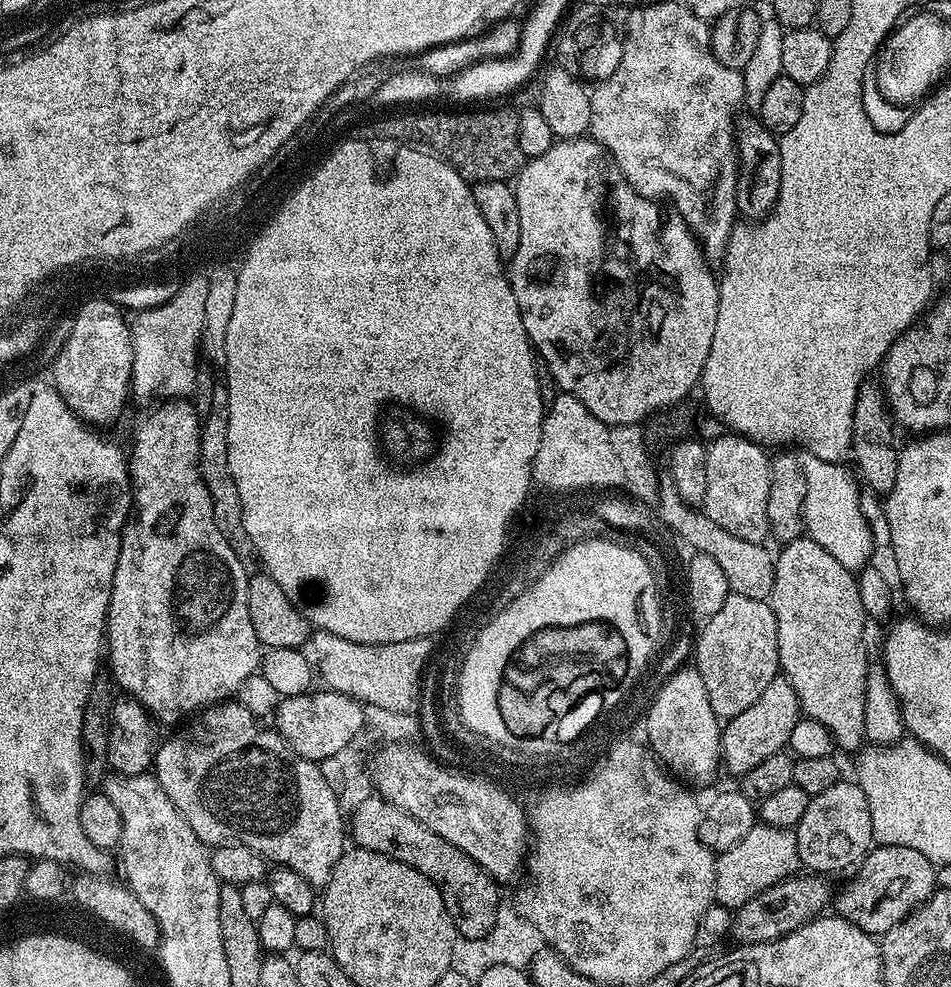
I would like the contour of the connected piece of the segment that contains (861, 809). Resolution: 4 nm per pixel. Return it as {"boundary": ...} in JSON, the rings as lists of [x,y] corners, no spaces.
{"boundary":[[[841,780],[809,799],[806,812],[795,829],[796,845],[803,867],[818,874],[829,874],[848,866],[853,867],[864,858],[873,845],[873,826],[866,794],[854,780]]]}

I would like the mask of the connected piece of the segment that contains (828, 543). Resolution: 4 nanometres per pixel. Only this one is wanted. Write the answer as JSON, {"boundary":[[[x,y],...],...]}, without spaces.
{"boundary":[[[803,450],[798,452],[798,458],[807,484],[802,508],[805,533],[837,558],[846,569],[860,571],[869,563],[875,545],[861,510],[862,488],[855,473],[852,474],[847,465],[825,462]]]}

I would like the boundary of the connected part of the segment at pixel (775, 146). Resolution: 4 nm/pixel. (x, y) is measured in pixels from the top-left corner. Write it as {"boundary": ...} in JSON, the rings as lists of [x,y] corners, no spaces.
{"boundary":[[[744,114],[736,121],[736,158],[740,161],[740,173],[736,183],[736,211],[745,221],[759,222],[772,211],[782,186],[782,154],[777,133],[772,133],[765,121],[752,114]]]}

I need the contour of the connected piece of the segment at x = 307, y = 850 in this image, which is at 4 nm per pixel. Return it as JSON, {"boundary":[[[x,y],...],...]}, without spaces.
{"boundary":[[[221,702],[212,705],[211,708],[204,709],[202,712],[197,712],[195,716],[191,717],[190,722],[177,727],[173,731],[177,732],[165,744],[163,741],[157,747],[154,761],[155,778],[162,786],[162,790],[166,790],[166,798],[170,798],[170,802],[174,802],[174,806],[182,814],[182,818],[186,818],[190,830],[194,830],[194,834],[205,846],[219,846],[231,842],[247,848],[255,848],[265,861],[281,868],[294,870],[294,874],[302,874],[302,878],[306,878],[306,882],[310,882],[313,888],[323,889],[338,862],[338,858],[346,851],[346,816],[339,810],[337,789],[332,788],[330,782],[326,782],[317,761],[307,760],[294,754],[289,750],[284,739],[280,737],[279,732],[271,727],[268,727],[269,729],[263,728],[260,724],[263,723],[258,722],[257,717],[252,716],[250,710],[246,710],[246,706],[242,706],[239,702]]]}

